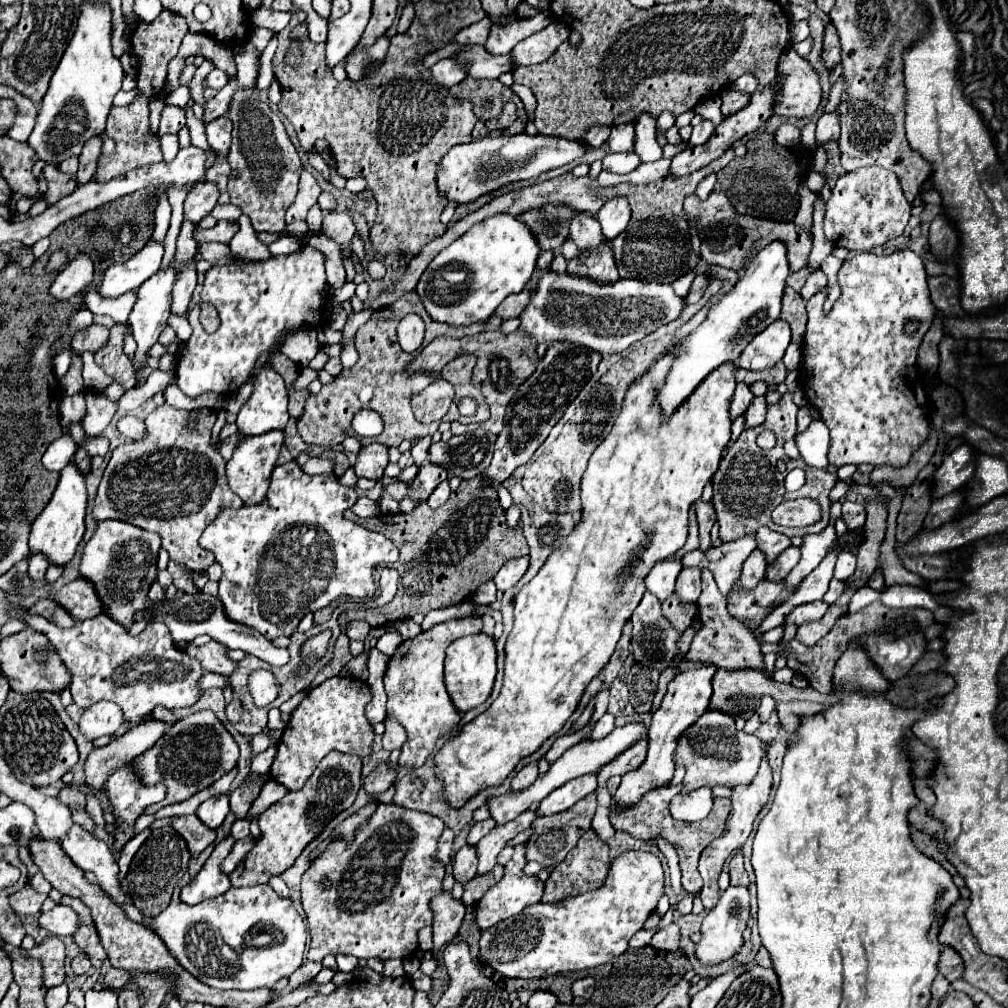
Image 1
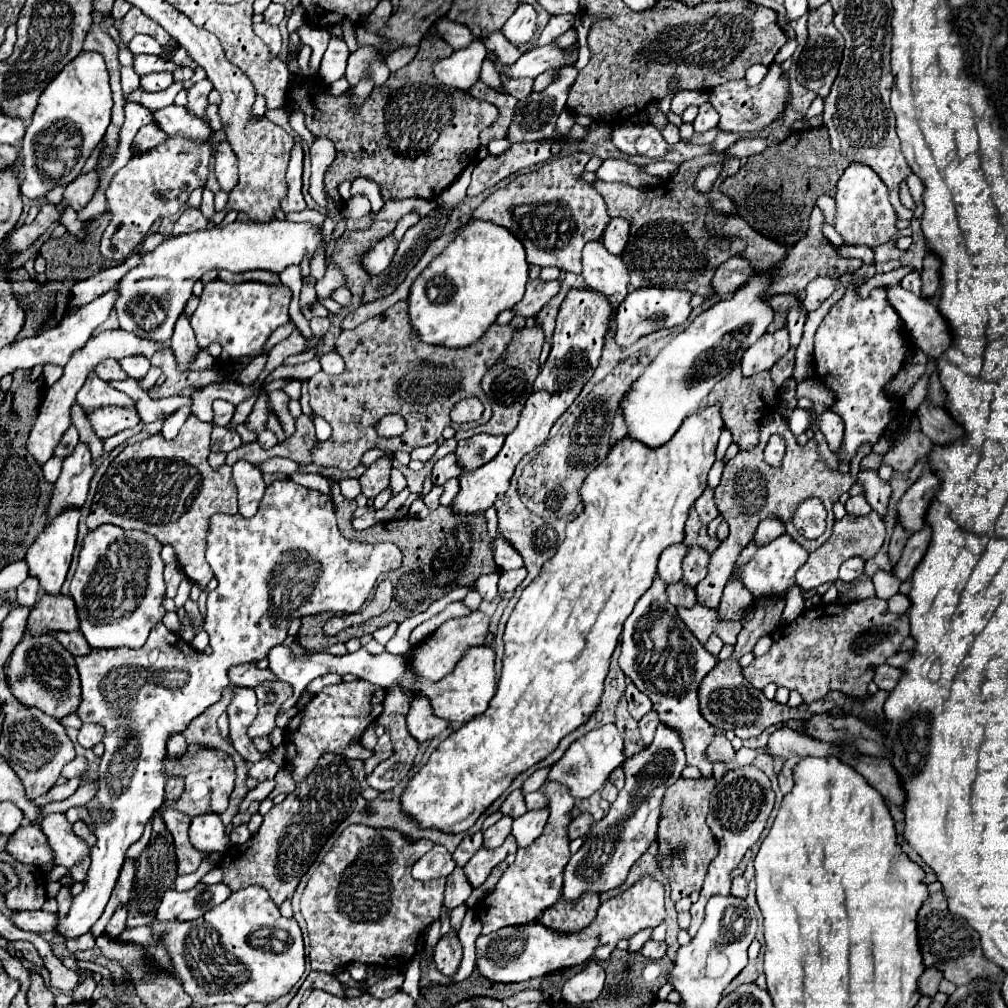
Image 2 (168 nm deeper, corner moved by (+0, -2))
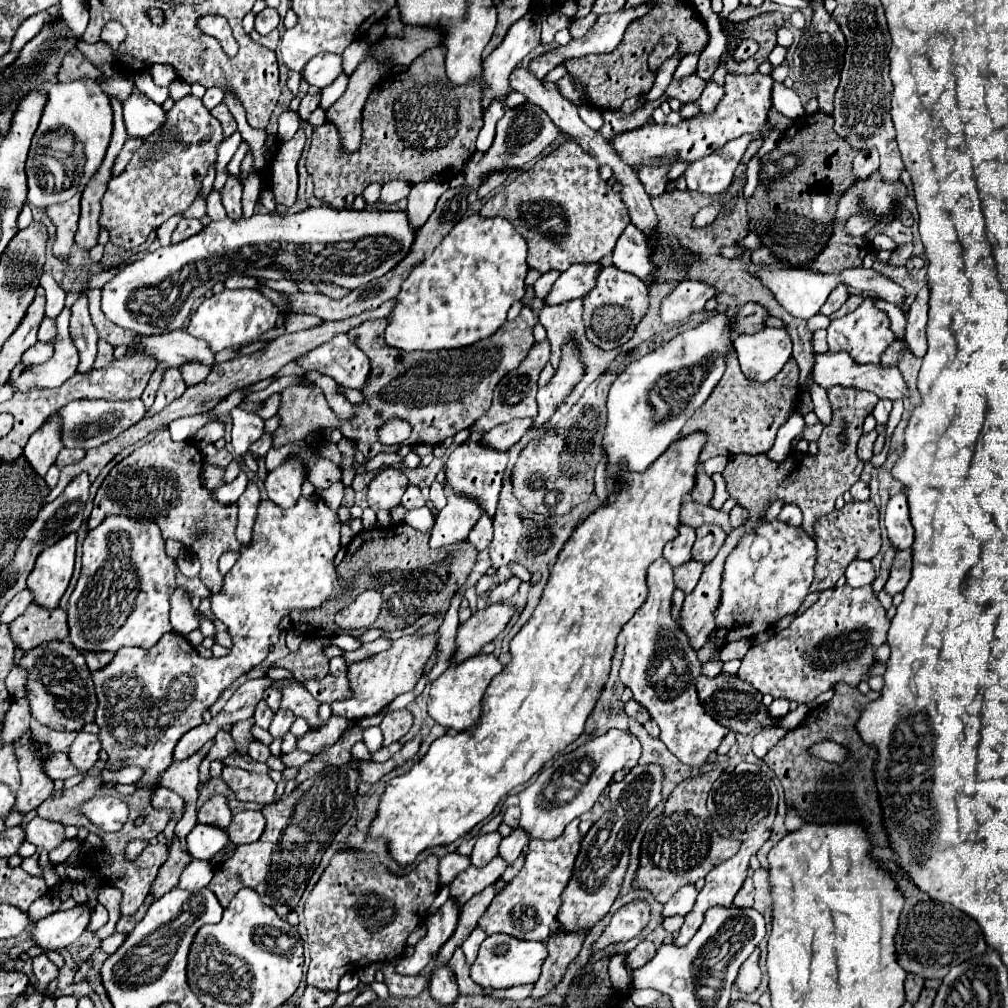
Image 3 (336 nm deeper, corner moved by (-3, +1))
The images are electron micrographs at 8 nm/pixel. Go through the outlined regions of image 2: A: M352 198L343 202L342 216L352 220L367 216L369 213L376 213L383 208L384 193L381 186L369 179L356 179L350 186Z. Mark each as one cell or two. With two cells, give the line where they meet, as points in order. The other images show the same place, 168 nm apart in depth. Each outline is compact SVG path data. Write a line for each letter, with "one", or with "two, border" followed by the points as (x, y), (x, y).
A: two, border (352, 195), (354, 193), (362, 193), (368, 200), (372, 212)

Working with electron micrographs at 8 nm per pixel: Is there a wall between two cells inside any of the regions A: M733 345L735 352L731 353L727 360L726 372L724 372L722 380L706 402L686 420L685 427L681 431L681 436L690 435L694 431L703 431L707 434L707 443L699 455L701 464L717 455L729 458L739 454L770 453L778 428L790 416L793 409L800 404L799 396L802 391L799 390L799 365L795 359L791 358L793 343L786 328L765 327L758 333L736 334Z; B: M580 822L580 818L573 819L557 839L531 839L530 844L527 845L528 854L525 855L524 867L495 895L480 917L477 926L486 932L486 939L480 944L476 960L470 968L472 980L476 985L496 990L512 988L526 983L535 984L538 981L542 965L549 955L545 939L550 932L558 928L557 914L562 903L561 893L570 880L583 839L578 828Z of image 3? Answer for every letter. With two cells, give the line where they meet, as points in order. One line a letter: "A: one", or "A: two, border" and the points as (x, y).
A: two, border (734, 352), (742, 373), (755, 381), (765, 381), (772, 378), (790, 357)
B: two, border (486, 936), (502, 932), (511, 934), (514, 937), (544, 941)

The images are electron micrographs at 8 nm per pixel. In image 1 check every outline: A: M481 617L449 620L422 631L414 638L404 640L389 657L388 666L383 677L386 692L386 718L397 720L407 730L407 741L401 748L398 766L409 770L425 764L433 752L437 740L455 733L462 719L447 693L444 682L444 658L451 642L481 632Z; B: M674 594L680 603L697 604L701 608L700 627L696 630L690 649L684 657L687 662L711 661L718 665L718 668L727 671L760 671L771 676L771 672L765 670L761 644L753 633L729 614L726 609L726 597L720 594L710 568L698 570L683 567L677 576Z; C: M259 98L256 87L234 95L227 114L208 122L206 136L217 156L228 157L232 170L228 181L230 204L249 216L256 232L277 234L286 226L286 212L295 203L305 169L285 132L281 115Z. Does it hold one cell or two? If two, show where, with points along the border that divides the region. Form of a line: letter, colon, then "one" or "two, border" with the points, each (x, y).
A: one
B: two, border (701, 570), (701, 592), (697, 603)
C: two, border (227, 113), (233, 124), (227, 155)

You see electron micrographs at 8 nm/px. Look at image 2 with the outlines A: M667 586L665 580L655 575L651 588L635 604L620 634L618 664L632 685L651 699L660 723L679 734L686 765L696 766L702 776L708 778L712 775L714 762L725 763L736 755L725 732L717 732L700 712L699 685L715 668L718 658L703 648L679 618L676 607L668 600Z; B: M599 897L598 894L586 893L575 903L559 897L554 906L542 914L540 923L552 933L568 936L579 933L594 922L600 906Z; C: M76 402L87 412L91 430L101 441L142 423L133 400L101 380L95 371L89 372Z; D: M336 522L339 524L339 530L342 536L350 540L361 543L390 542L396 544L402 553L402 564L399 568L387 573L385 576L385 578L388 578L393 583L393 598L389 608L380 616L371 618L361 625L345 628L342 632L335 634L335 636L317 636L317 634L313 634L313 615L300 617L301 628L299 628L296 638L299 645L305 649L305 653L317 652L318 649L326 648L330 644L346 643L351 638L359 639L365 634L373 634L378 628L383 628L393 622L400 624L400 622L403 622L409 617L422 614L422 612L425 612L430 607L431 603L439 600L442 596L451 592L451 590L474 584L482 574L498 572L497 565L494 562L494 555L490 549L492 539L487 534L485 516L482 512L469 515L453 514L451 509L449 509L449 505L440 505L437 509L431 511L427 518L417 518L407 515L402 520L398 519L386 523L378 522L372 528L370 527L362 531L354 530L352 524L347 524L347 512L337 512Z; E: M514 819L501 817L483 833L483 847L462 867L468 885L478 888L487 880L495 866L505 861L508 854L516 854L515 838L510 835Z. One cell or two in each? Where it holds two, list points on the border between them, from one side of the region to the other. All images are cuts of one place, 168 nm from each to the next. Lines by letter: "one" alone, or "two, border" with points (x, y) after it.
A: two, border (717, 732), (714, 735), (713, 741), (707, 747), (707, 757), (712, 763)
B: one
C: two, border (133, 406), (101, 405), (87, 412)
D: one
E: two, border (509, 834), (497, 847), (483, 847)

